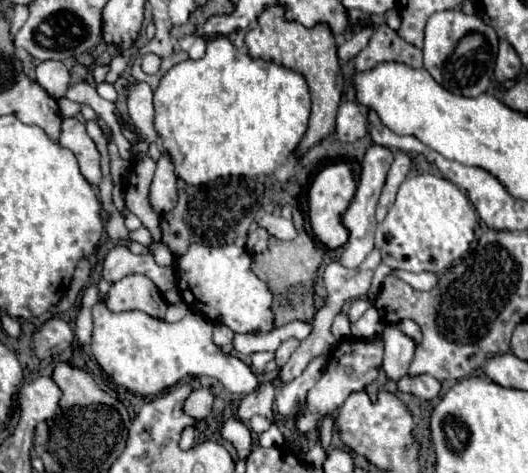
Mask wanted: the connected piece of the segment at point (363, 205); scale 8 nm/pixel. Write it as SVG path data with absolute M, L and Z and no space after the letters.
M371 144L367 148L367 152L365 152L365 158L363 158L363 164L361 164L361 178L359 178L359 186L357 186L355 198L349 204L349 208L345 210L345 214L341 216L345 228L349 230L349 240L345 242L343 252L339 256L339 262L345 268L359 266L365 260L365 256L375 246L373 244L373 236L375 236L375 228L377 228L377 222L375 222L375 206L377 206L379 196L381 196L381 190L383 190L383 184L385 184L385 176L387 176L387 170L391 168L391 162L393 162L393 154L391 154L389 148Z

